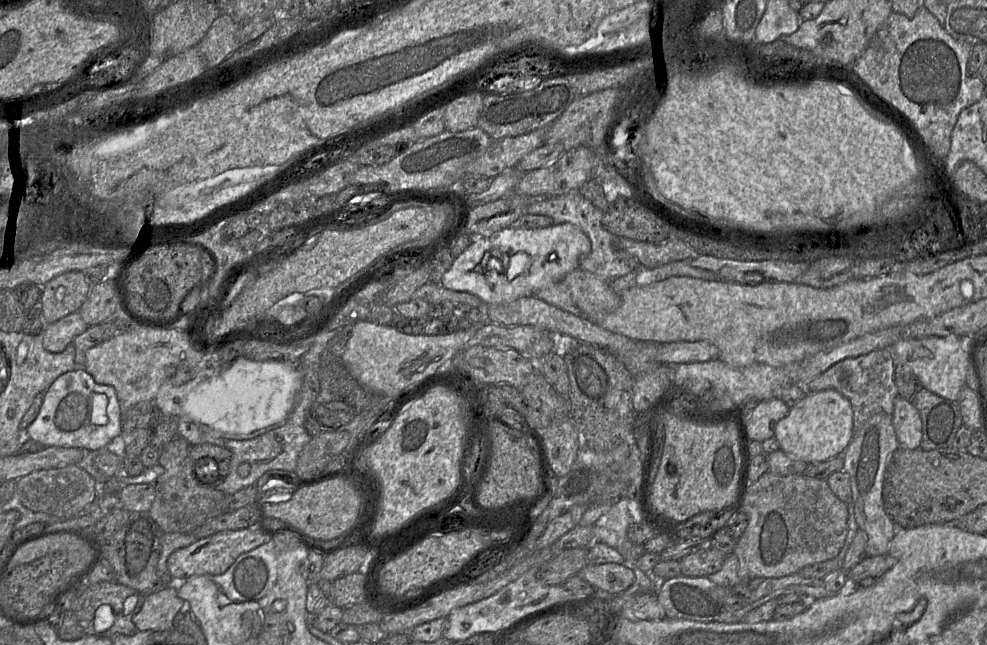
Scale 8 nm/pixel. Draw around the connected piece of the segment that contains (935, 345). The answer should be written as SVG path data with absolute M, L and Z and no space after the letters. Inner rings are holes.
M955 335L930 336L922 339L903 339L890 346L896 365L907 365L918 377L922 386L951 401L958 401L966 385L969 369L963 339Z

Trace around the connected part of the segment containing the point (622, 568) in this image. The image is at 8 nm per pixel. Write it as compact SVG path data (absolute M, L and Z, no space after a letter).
M587 564L577 575L591 584L596 592L609 596L622 594L635 581L633 564Z

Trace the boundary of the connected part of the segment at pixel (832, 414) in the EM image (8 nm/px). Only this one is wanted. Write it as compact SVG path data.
M827 389L807 394L775 426L774 437L790 457L817 463L843 455L854 436L853 409L840 392Z

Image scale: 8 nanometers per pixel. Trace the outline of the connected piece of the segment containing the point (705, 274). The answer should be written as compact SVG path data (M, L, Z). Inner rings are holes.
M678 260L657 267L658 270L649 272L642 266L641 272L637 275L636 286L644 286L657 281L665 280L672 276L687 276L703 280L719 280L714 272L706 269L694 267L690 260ZM647 274L648 276L643 276Z

